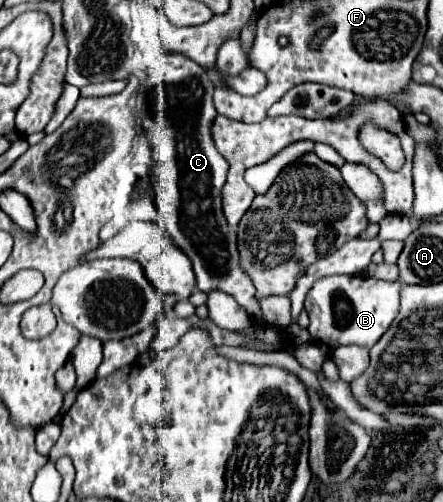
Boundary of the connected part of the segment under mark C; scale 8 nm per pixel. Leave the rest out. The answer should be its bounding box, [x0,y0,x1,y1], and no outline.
[135,54,261,320]

